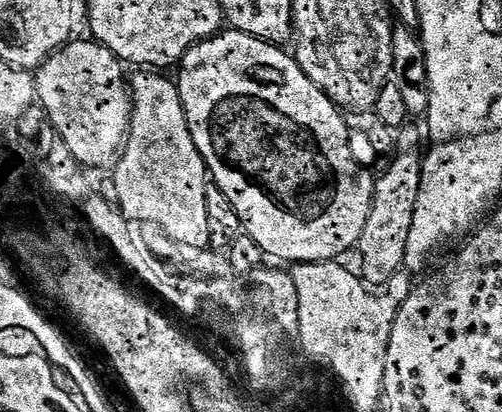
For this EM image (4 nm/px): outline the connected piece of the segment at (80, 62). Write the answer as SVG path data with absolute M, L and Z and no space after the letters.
M76 39L64 45L35 70L36 96L39 104L43 105L45 112L48 113L53 127L66 141L66 146L73 153L74 159L89 169L108 169L115 166L121 156L130 132L132 123L130 81L127 76L124 78L125 66L119 57L111 53L105 45L92 39L87 40L77 41Z

